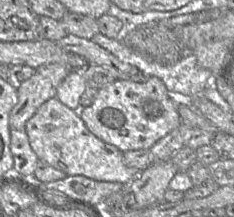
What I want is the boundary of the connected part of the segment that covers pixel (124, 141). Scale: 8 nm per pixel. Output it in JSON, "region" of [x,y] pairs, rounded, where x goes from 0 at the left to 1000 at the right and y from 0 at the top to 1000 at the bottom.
{"region":[[[645,359],[615,378],[500,364],[444,392],[397,475],[342,498],[333,530],[389,613],[521,700],[641,687],[774,571],[752,475],[726,452],[705,387]]]}

